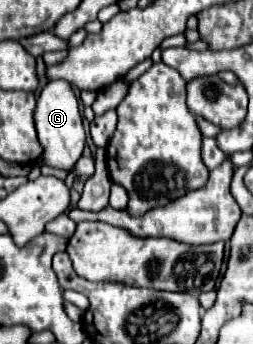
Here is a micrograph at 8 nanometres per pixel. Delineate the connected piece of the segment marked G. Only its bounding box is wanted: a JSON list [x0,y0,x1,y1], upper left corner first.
[35,80,85,172]

